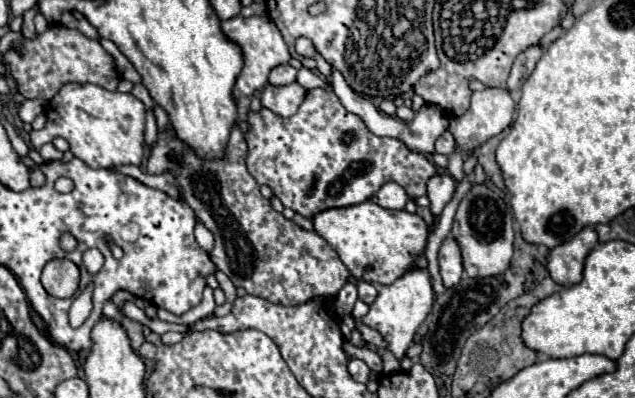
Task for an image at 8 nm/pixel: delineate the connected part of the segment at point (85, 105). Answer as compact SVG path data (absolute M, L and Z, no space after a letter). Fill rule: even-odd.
M65 84L47 104L47 124L43 130L31 132L31 144L39 150L43 144L61 136L69 142L71 152L89 168L111 168L123 164L141 166L143 160L143 134L145 134L145 106L133 94L111 92L95 84Z

